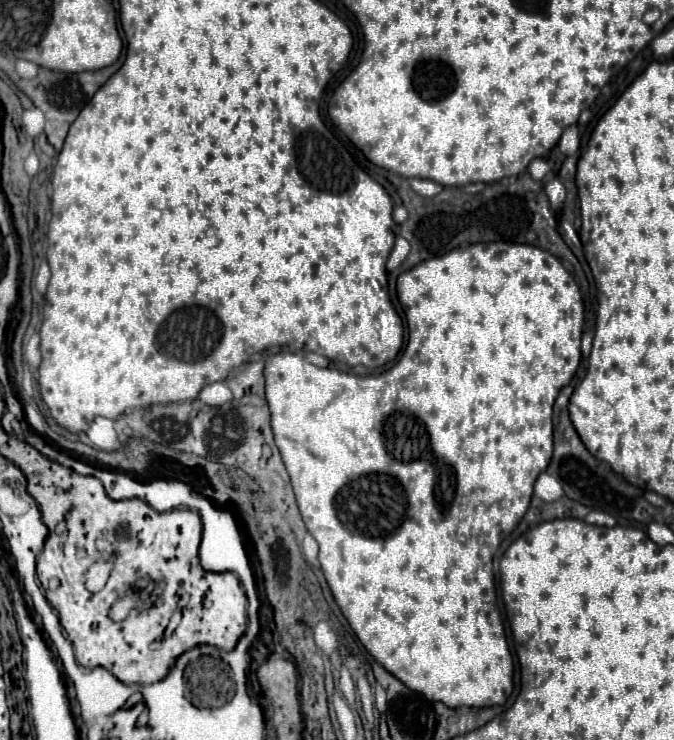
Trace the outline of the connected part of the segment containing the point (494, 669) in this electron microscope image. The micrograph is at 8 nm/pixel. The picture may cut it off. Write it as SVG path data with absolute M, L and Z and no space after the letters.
M504 241L474 243L442 257L426 259L398 277L396 290L408 323L408 345L398 363L388 371L360 377L328 366L318 367L310 353L296 353L287 346L280 347L282 350L266 361L266 401L270 405L274 441L288 469L306 529L320 545L318 561L328 587L366 651L408 689L426 695L430 701L442 701L448 707L502 705L512 693L514 663L501 615L496 610L492 555L500 541L510 535L524 517L532 499L534 481L546 471L552 459L552 405L580 363L580 335L584 323L582 295L572 275L552 253L544 253L534 245Z

